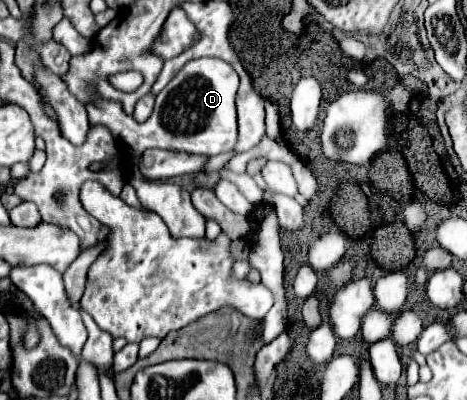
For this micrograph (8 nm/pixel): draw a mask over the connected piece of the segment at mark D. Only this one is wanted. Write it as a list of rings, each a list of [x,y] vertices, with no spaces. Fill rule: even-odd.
[[[197,58],[187,62],[179,70],[179,74],[157,94],[151,118],[141,124],[127,116],[121,106],[111,100],[97,100],[95,104],[87,104],[85,108],[91,124],[107,126],[115,140],[119,140],[135,156],[139,156],[147,148],[213,156],[229,152],[237,142],[237,88],[239,76],[227,62],[219,58]]]

